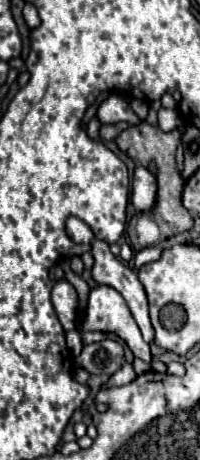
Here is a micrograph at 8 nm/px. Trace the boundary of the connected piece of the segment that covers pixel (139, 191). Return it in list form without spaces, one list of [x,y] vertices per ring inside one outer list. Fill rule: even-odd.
[[[137,166],[135,174],[133,174],[133,206],[137,212],[145,212],[153,206],[155,202],[155,192],[157,192],[157,182],[155,176]]]

